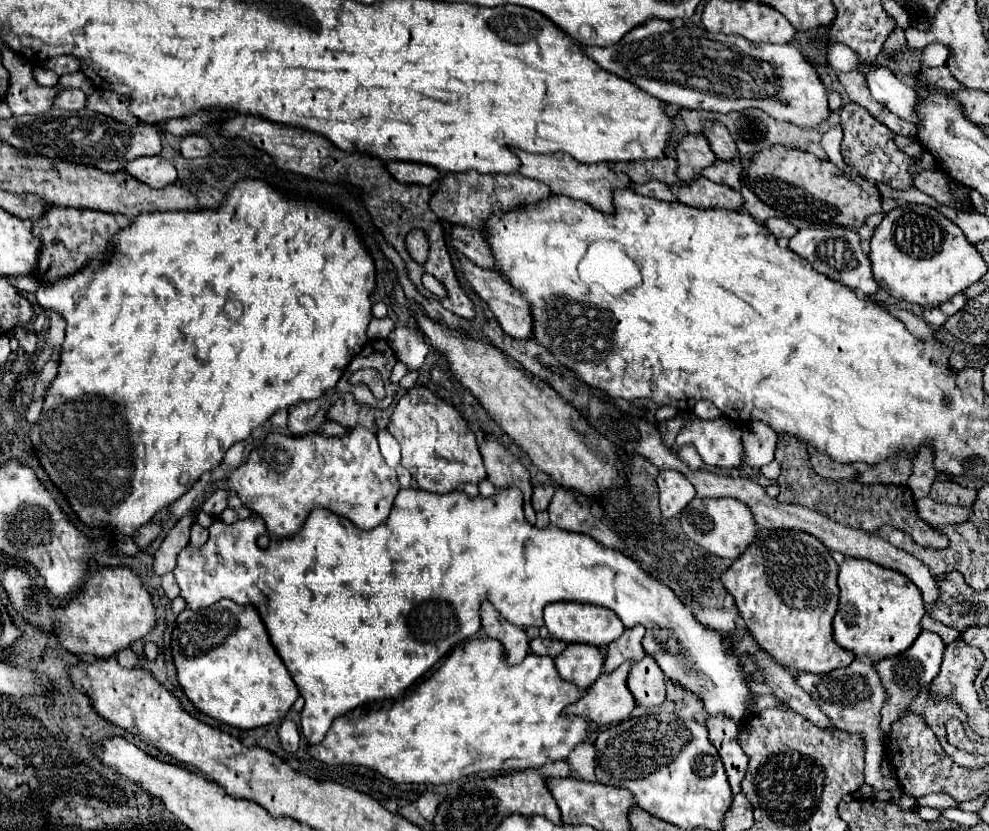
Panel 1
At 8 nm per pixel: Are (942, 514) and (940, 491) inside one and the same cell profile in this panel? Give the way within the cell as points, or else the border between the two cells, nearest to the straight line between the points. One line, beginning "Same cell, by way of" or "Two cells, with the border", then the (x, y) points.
Two cells, with the border (928, 497), (931, 497), (935, 502), (941, 503), (942, 505), (951, 505), (954, 507), (967, 507), (968, 509), (972, 508)

